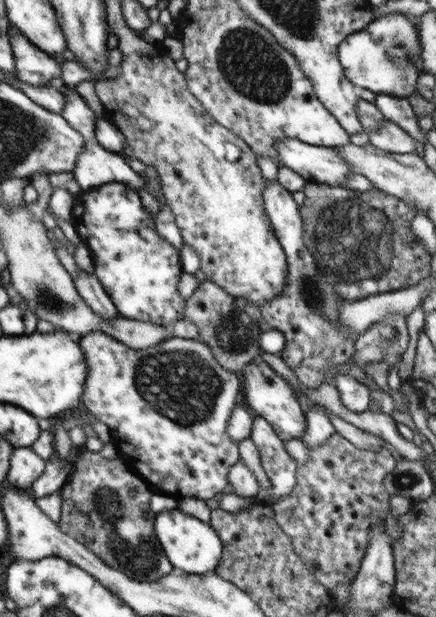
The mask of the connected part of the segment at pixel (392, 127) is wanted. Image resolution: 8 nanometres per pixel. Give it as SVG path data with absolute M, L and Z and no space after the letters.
M385 120L380 128L370 131L369 144L391 153L417 153L420 145L397 124Z

